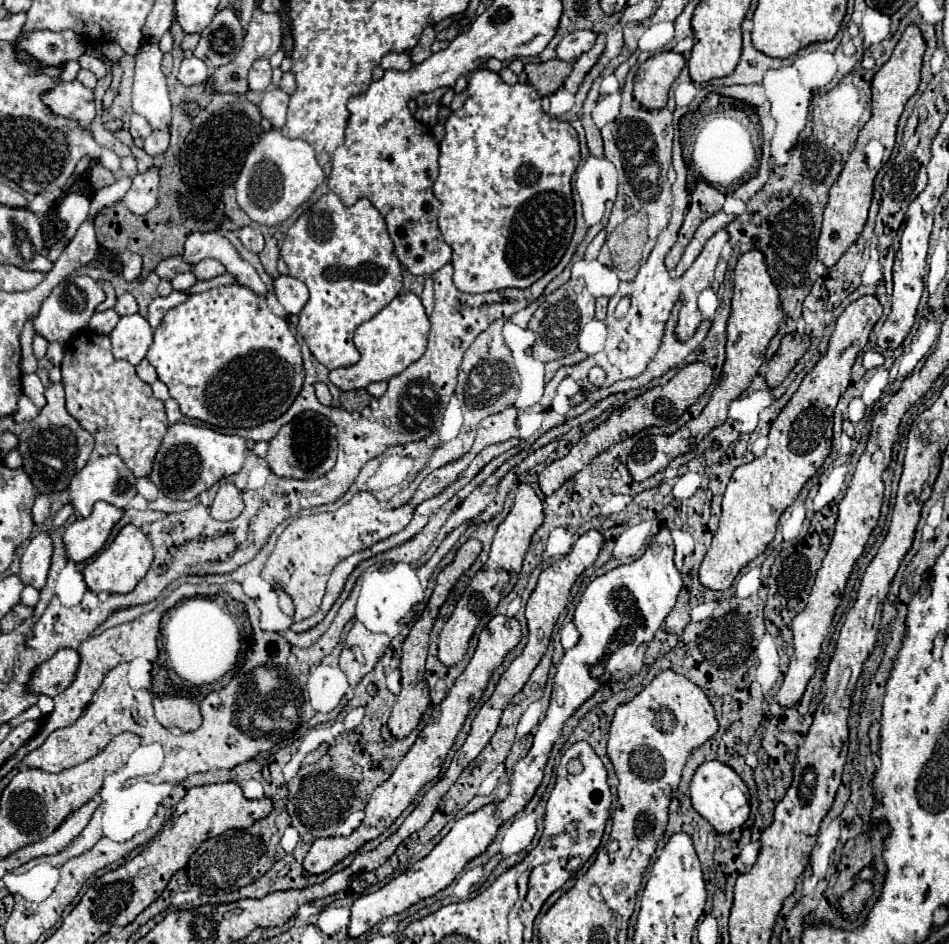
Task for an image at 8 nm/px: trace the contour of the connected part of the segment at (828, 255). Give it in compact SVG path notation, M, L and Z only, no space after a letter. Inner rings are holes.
M908 26L904 30L900 42L896 44L890 60L874 74L872 116L866 122L866 126L860 130L856 150L850 152L850 156L840 172L840 178L830 188L830 198L824 208L824 222L822 222L822 232L818 238L816 256L828 268L840 260L840 256L850 248L850 244L854 244L854 240L860 236L860 232L866 224L868 208L870 208L870 200L872 200L872 184L874 184L878 170L890 158L890 152L892 152L894 140L896 140L898 118L904 110L904 104L918 90L924 50L926 50L926 42L924 42L920 30L916 26Z

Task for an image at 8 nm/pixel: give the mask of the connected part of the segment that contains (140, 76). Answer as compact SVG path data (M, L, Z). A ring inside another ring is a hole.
M148 44L138 50L132 86L132 108L136 114L144 116L154 130L170 130L172 106L160 62L162 52L158 44Z

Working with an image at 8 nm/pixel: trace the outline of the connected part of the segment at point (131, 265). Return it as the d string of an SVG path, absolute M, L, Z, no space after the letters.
M134 254L130 258L130 262L122 268L122 276L124 276L126 282L132 282L132 280L136 280L140 276L140 270L142 270L142 258L138 254Z

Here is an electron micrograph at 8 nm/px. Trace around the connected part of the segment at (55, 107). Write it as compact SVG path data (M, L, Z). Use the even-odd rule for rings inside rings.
M78 80L68 84L58 84L56 88L48 90L44 94L44 102L54 114L76 118L84 128L94 118L94 94L92 90L84 88Z

